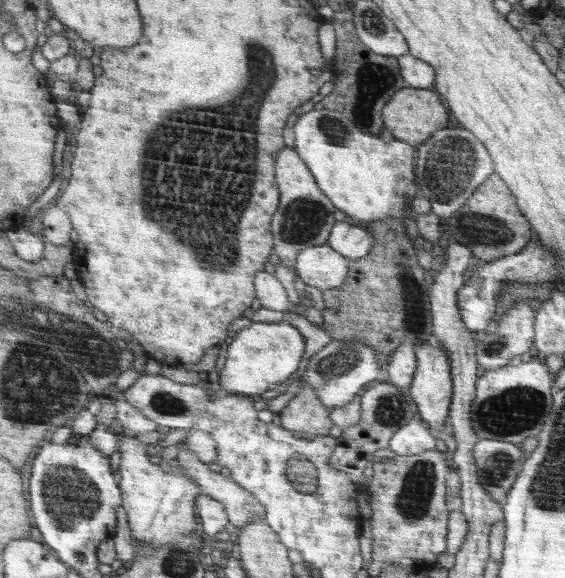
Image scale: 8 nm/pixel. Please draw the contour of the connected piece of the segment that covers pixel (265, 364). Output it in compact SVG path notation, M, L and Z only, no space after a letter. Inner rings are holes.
M285 320L280 323L252 322L248 327L237 331L235 337L230 339L231 343L227 348L227 357L224 368L215 378L218 382L218 393L225 395L242 395L244 397L264 397L277 392L274 384L286 380L296 368L300 367L300 360L303 359L305 342L300 331Z

